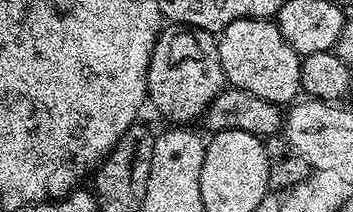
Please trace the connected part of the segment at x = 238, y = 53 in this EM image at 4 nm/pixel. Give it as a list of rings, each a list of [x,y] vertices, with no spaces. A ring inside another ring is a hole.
[[[272,19],[231,22],[219,33],[217,49],[223,74],[232,87],[251,90],[251,94],[259,94],[259,98],[267,98],[267,102],[278,106],[298,99],[301,92],[301,57],[287,46]]]

